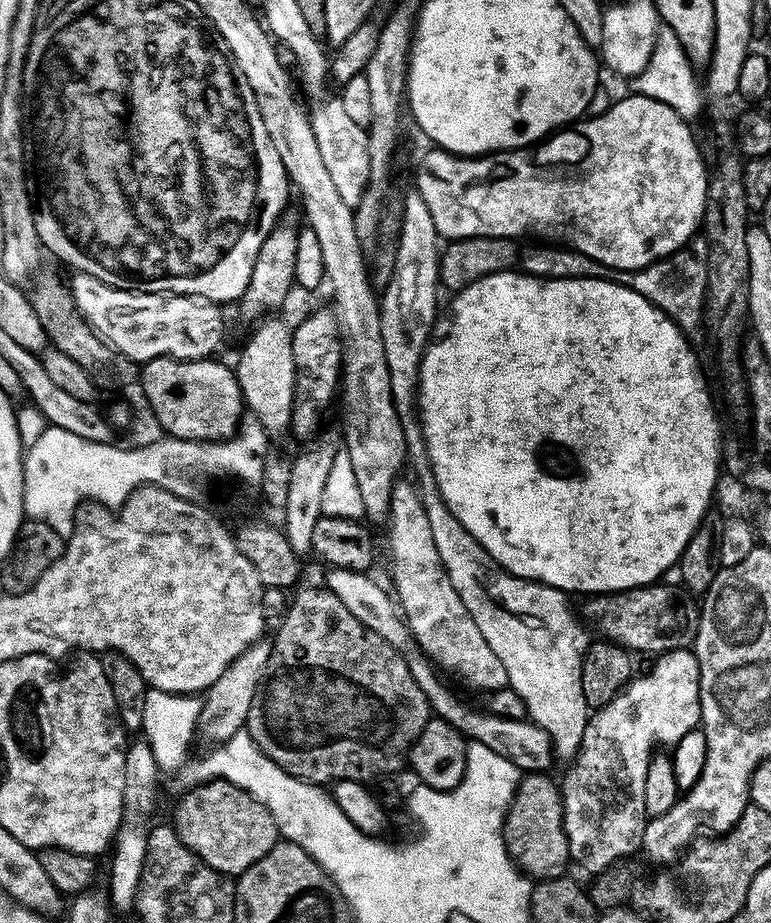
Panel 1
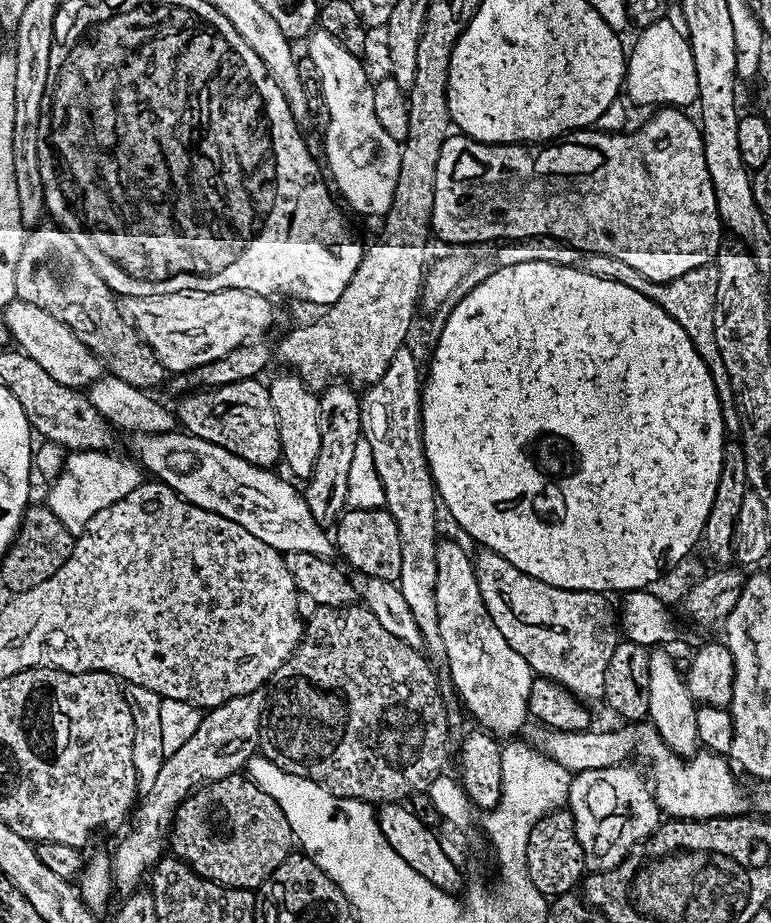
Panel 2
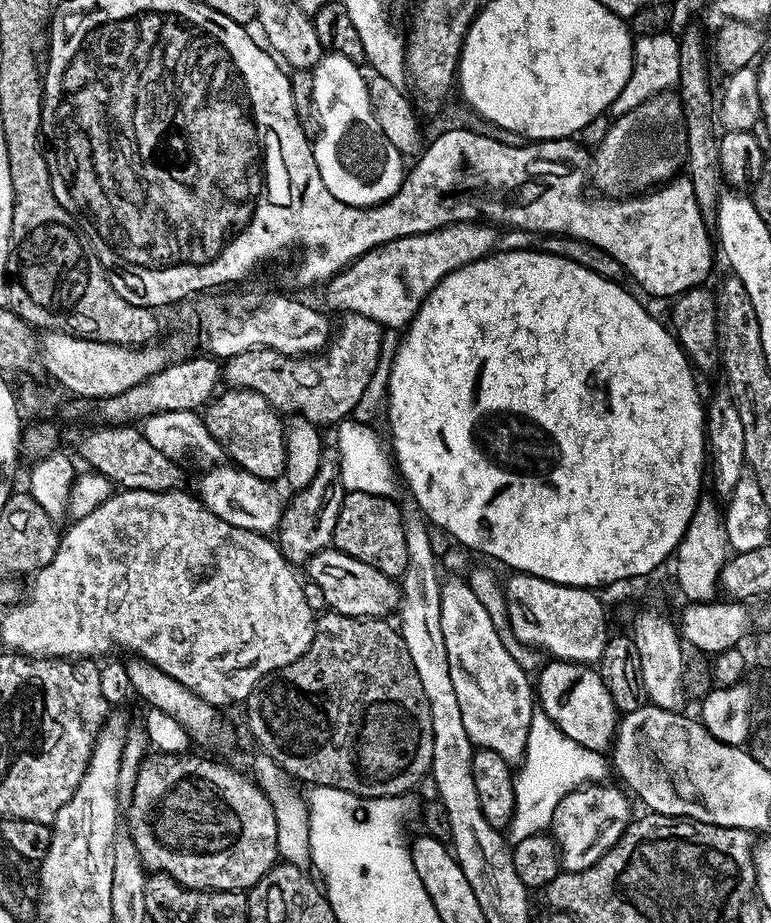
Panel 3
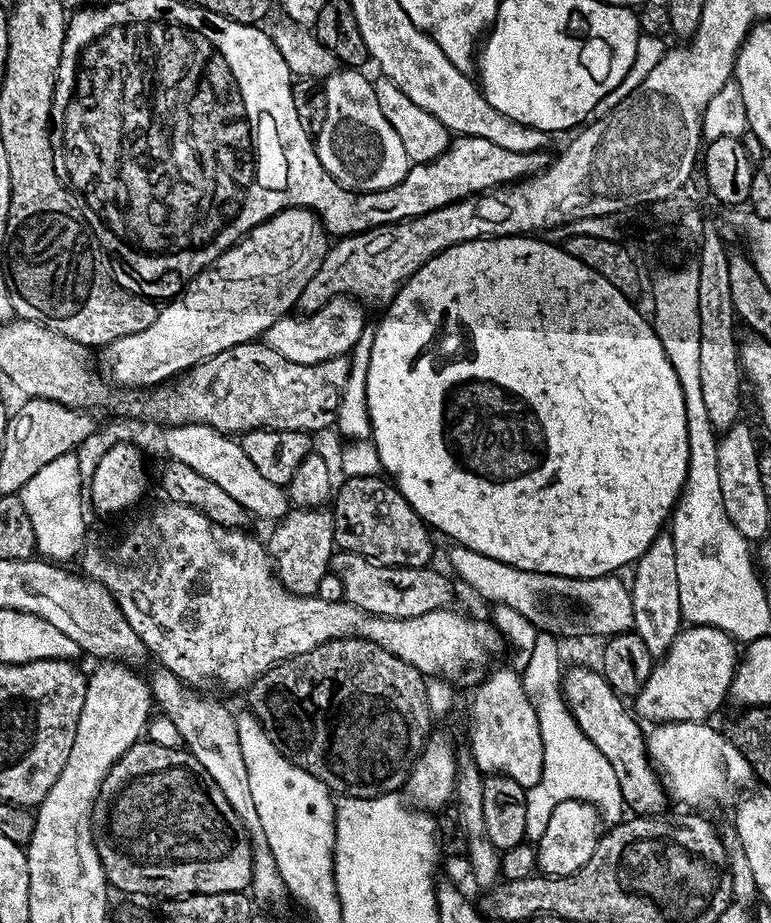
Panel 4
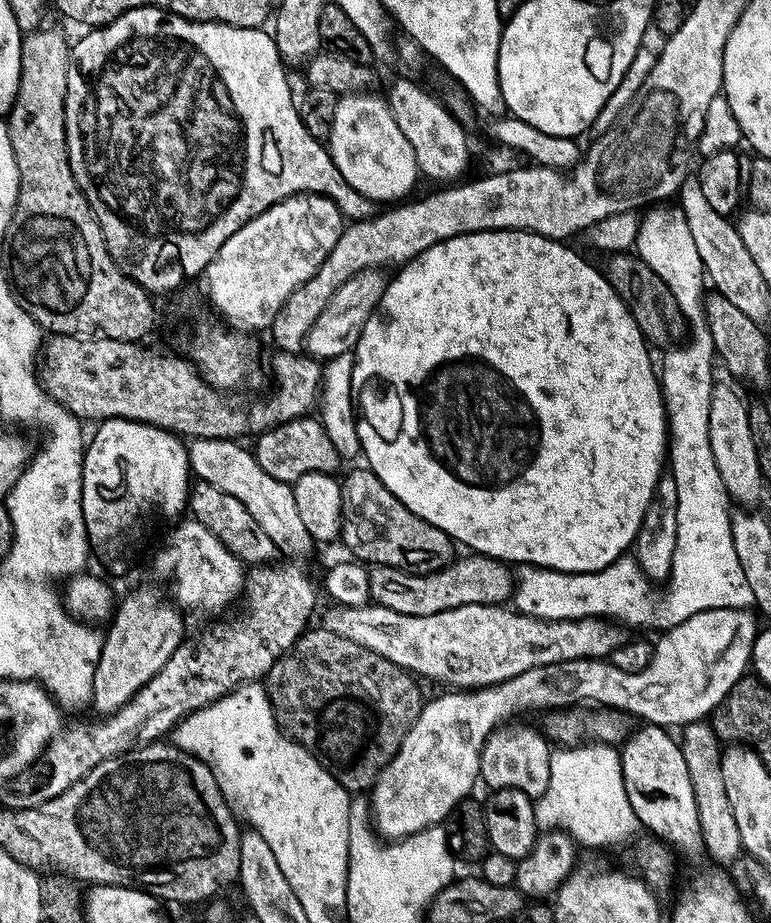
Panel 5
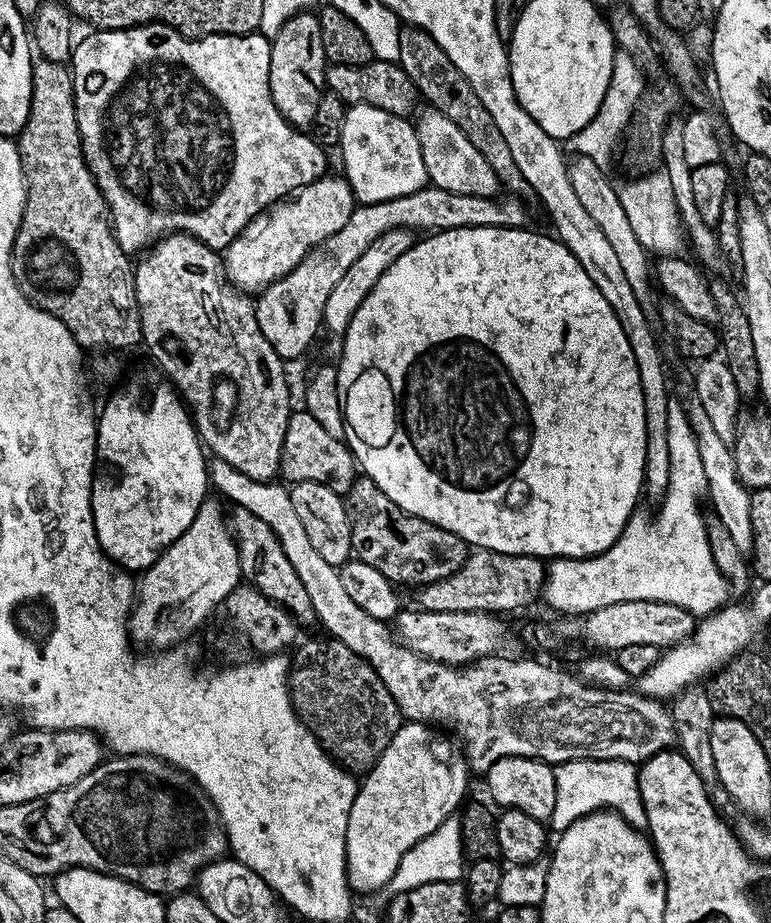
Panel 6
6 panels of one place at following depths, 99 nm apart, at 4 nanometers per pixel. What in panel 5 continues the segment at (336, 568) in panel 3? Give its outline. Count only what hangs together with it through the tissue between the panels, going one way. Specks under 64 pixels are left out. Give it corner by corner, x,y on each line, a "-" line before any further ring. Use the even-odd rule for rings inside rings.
479,554
464,555
468,556
461,555
442,570
428,572
425,576
417,572
405,572
403,568
391,568
381,564
369,567
368,577
372,600
379,607
389,608
398,614
425,616
426,614
442,614
458,606
503,605
513,599
514,572
505,561

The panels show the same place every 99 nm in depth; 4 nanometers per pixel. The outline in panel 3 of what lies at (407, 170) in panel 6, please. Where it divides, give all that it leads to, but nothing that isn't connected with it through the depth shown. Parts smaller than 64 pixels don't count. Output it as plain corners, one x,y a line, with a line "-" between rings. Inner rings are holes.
325,51
319,62
311,69
313,74
313,100
318,106
321,119
321,130
314,137
312,153
318,166
318,174
322,174
322,182
326,182
326,190
338,198
338,202
346,202
359,208
373,208
375,204
383,204
400,189
406,171
405,157
394,148
394,145
382,132
378,118
374,116
374,108
370,104
369,77
360,73
361,65
345,55

